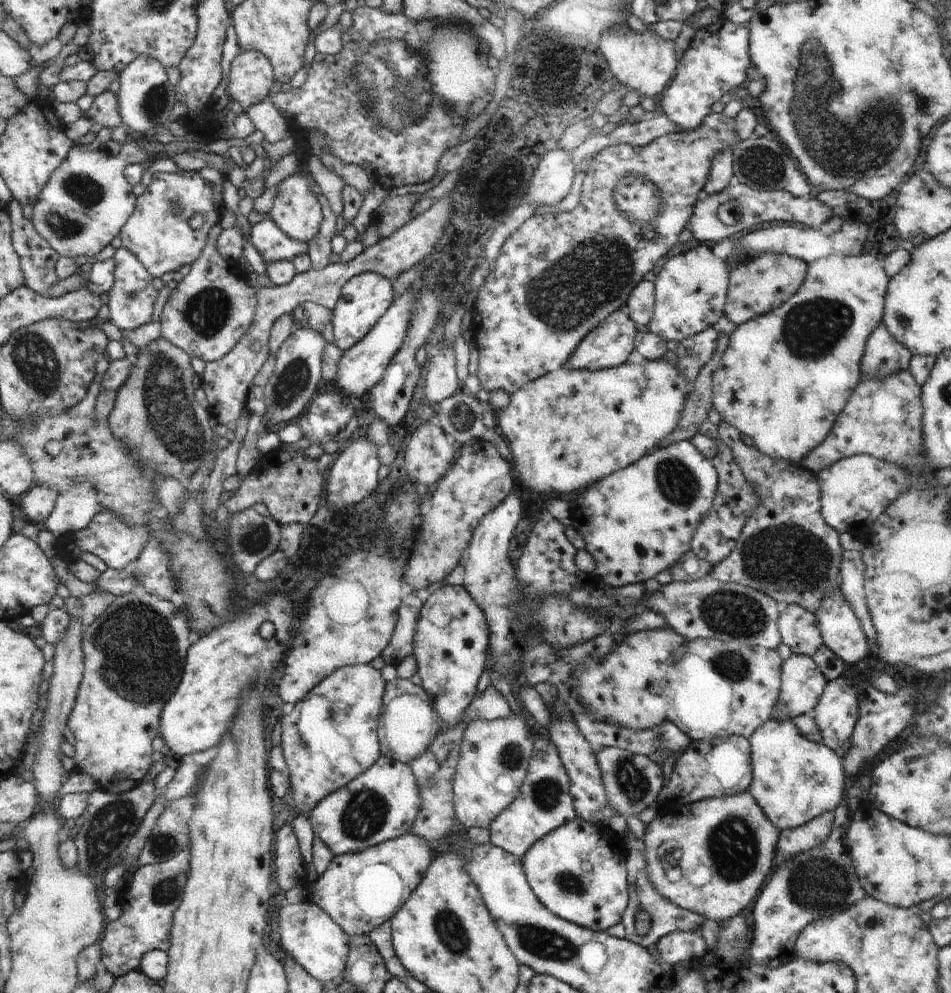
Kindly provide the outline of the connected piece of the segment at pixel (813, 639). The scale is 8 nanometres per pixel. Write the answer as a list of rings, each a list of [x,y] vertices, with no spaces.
[[[795,603],[787,604],[786,610],[778,618],[777,628],[783,644],[789,646],[793,654],[812,657],[816,653],[816,650],[823,644],[821,632],[818,631],[814,614]]]

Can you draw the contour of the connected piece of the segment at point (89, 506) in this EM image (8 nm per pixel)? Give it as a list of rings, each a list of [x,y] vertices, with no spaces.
[[[89,482],[73,485],[66,493],[58,494],[54,511],[44,522],[44,527],[61,540],[86,528],[94,516],[104,510],[97,499],[97,489]]]

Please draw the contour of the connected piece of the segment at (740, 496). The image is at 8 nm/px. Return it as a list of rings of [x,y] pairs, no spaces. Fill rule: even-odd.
[[[708,420],[700,426],[699,433],[717,441],[718,453],[711,459],[711,464],[714,469],[718,470],[719,486],[711,507],[707,514],[701,517],[700,523],[694,530],[689,550],[694,552],[697,559],[706,560],[714,566],[725,560],[734,551],[746,520],[753,514],[753,509],[757,506],[757,497],[741,476],[733,455],[719,441],[716,426]]]

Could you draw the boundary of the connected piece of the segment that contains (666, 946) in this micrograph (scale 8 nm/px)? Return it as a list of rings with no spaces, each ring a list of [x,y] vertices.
[[[677,931],[666,934],[651,948],[658,950],[661,956],[660,964],[667,971],[670,971],[670,968],[676,963],[698,960],[708,952],[705,939],[696,931]]]

